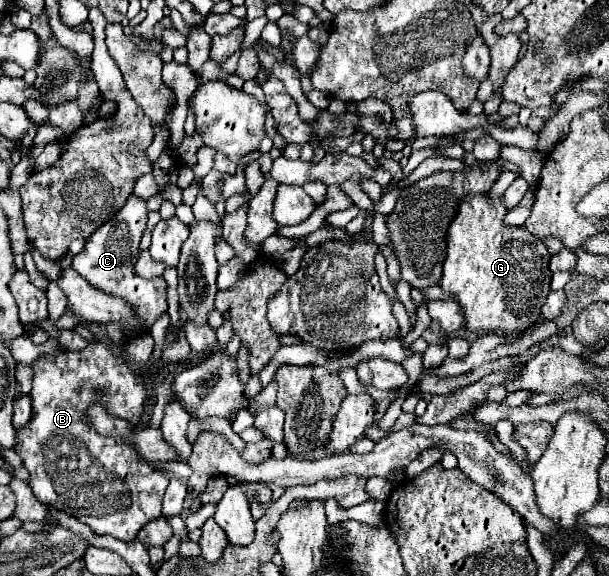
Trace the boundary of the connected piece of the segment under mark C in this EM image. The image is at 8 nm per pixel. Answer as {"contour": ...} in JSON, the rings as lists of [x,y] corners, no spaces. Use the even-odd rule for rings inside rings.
{"contour":[[[132,193],[126,205],[110,221],[106,221],[98,231],[94,231],[94,235],[86,241],[86,249],[72,257],[72,269],[78,271],[94,287],[106,291],[108,295],[116,295],[132,303],[142,323],[150,327],[168,309],[168,303],[166,303],[164,279],[148,281],[134,275],[134,263],[138,259],[138,245],[146,231],[146,221],[148,221],[146,201]]]}

